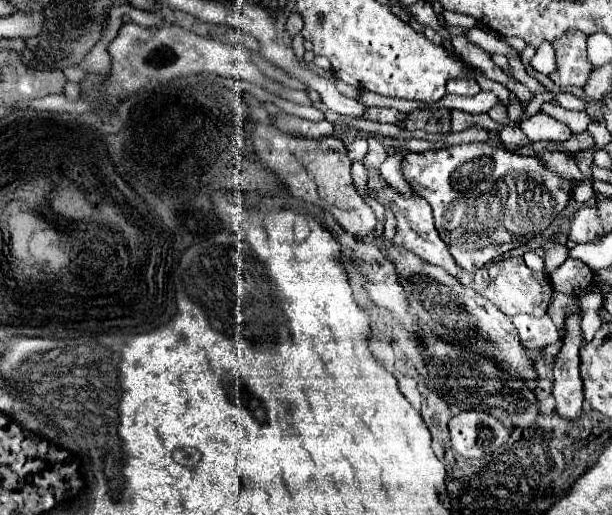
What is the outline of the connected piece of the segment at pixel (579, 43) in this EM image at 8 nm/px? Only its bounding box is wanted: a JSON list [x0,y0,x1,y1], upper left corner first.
[550,33,592,87]

